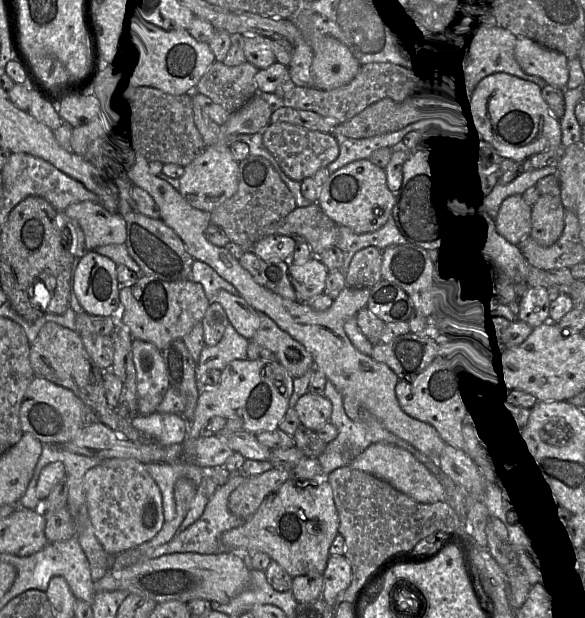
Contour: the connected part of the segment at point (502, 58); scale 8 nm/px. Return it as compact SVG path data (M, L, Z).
M480 26L473 34L472 53L478 61L478 81L493 73L504 72L536 83L541 89L546 82L536 76L528 75L515 58L518 38L507 28Z

